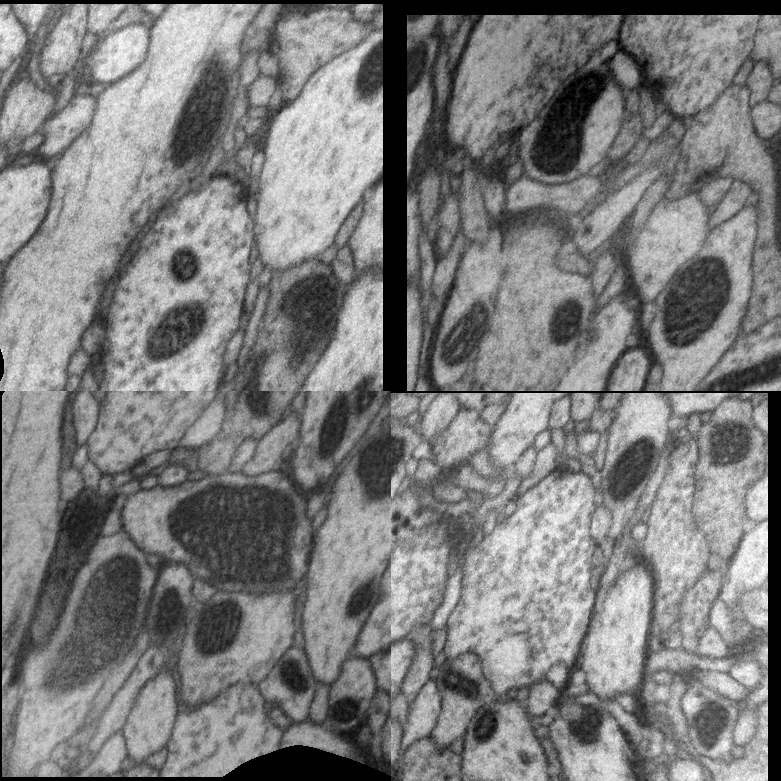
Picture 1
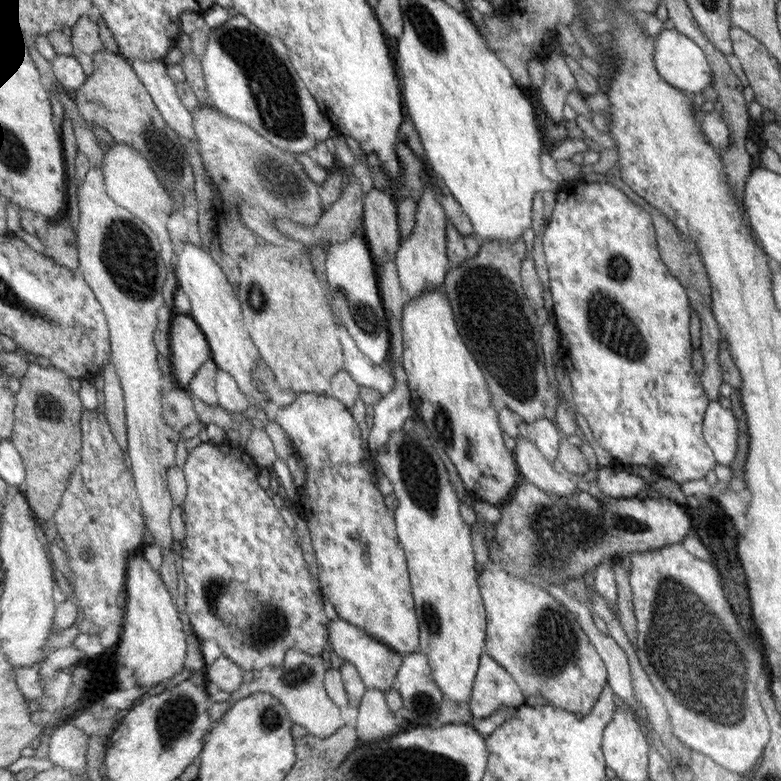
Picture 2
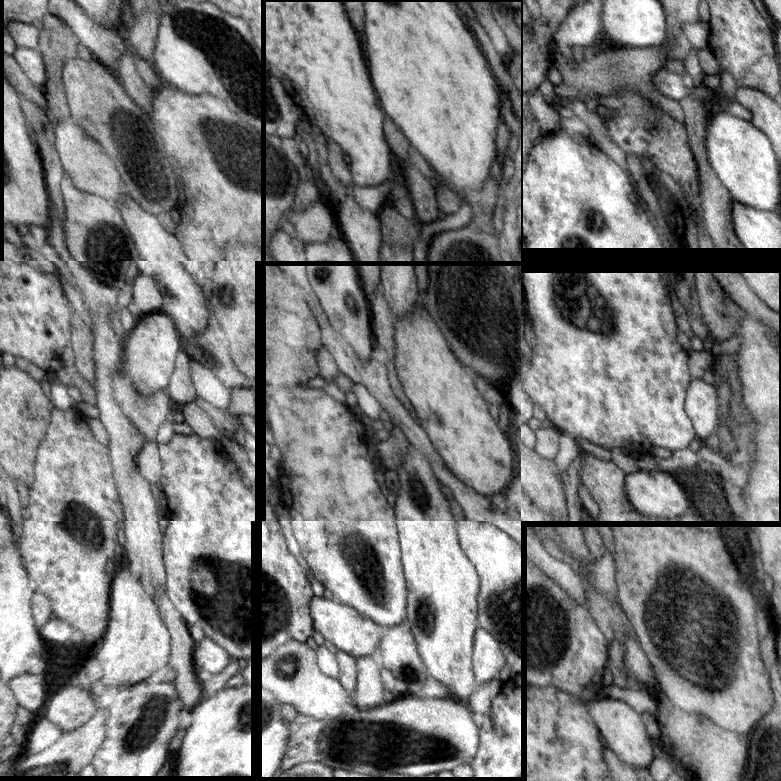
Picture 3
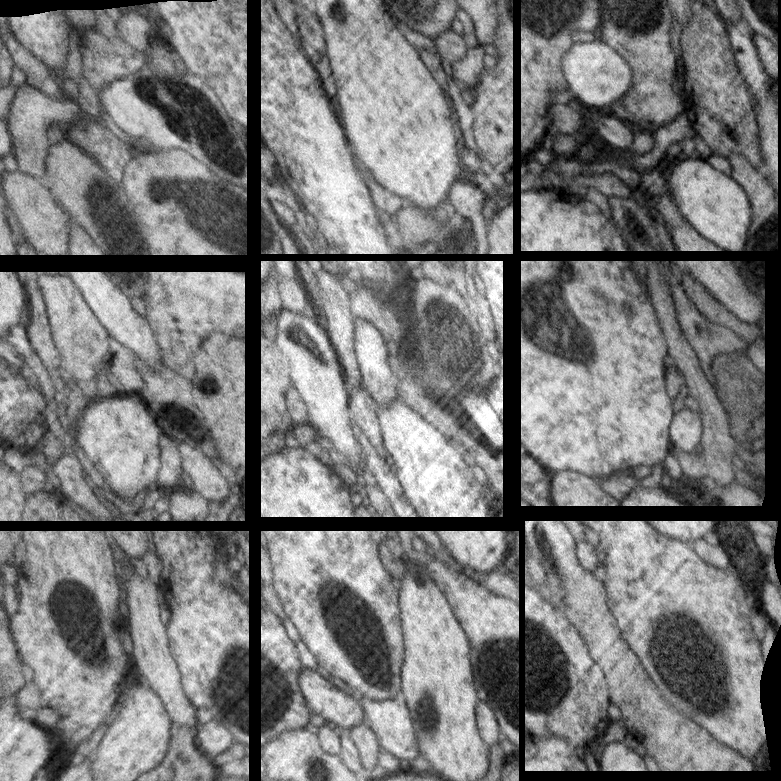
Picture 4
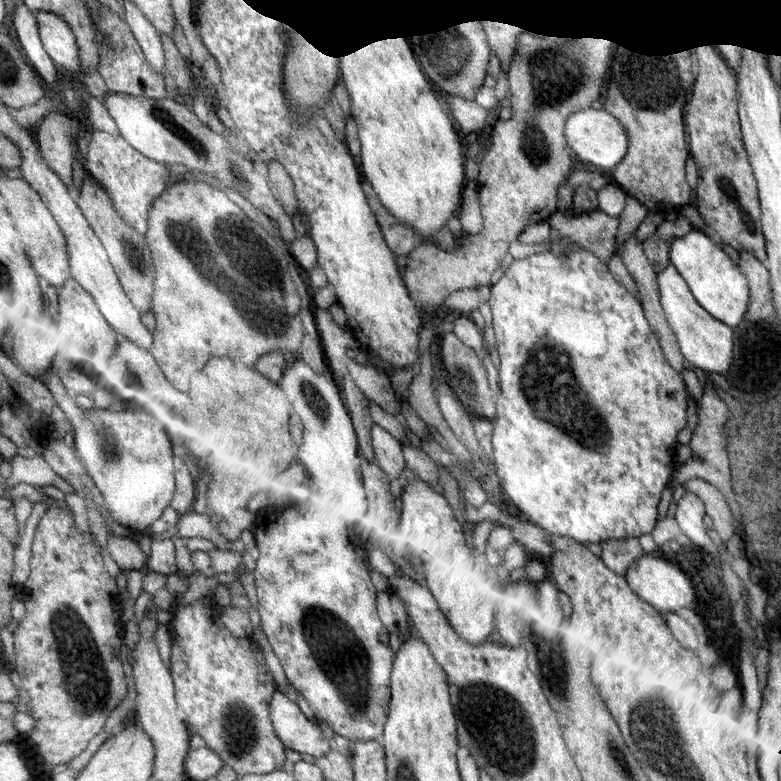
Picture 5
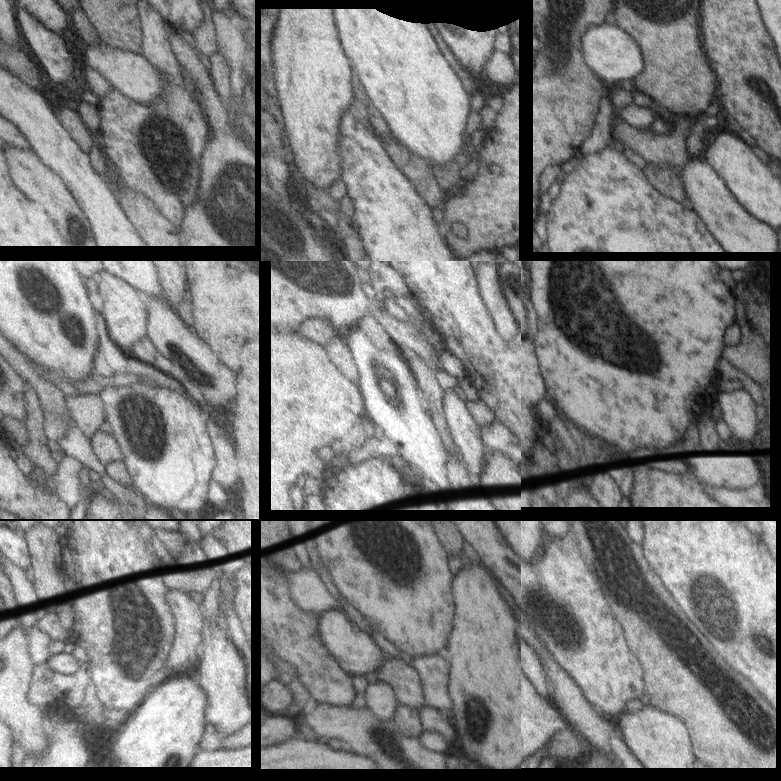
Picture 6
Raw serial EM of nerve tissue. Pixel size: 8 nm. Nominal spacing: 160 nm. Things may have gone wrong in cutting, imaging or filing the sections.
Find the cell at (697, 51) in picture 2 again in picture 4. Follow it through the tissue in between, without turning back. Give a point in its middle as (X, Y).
(596, 74)

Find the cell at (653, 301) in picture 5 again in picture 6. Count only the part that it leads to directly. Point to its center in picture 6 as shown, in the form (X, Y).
(670, 150)

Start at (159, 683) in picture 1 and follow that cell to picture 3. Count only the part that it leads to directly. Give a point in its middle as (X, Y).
(622, 727)

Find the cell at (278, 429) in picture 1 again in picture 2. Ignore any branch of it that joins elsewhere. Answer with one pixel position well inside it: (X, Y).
(534, 469)

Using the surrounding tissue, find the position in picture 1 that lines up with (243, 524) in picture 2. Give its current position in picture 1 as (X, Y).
(531, 547)

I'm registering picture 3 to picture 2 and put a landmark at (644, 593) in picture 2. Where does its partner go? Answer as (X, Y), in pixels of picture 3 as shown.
(638, 565)

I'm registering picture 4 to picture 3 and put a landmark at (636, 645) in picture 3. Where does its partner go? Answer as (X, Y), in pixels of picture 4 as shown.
(637, 678)

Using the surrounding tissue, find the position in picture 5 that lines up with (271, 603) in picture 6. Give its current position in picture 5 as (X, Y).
(211, 674)

